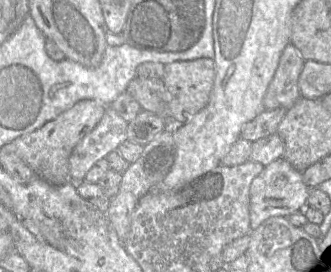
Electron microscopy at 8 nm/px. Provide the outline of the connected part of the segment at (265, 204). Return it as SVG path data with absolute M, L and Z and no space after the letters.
M279 158L264 166L250 186L250 228L259 227L271 217L288 217L303 211L311 189L304 183L302 172L296 170L285 158Z

